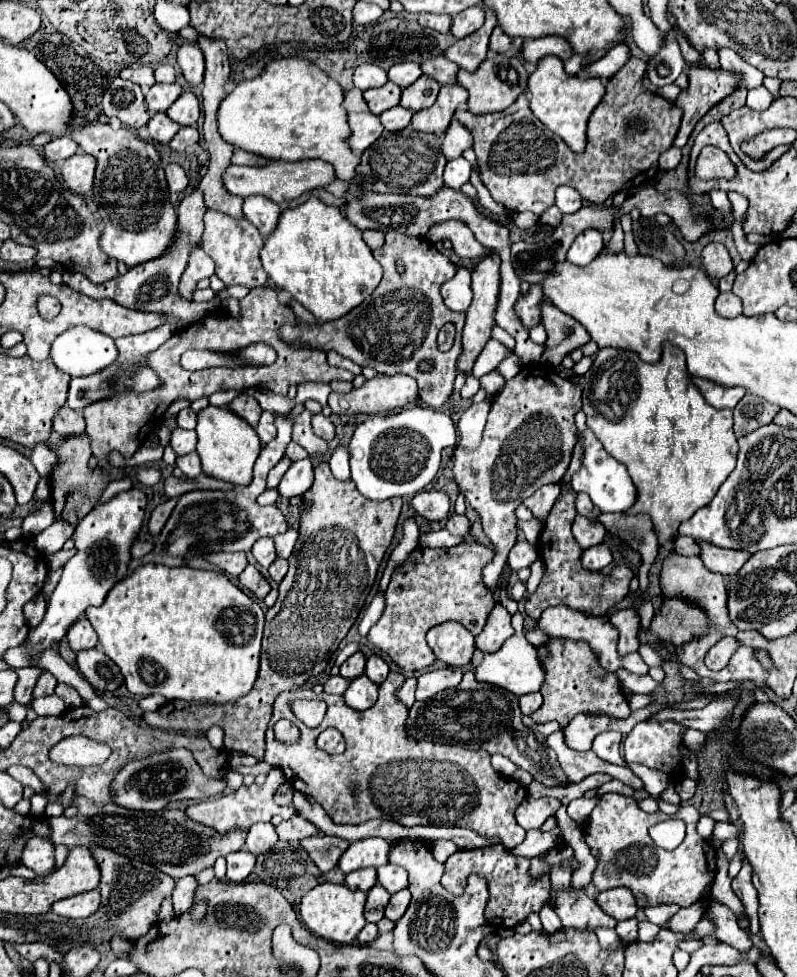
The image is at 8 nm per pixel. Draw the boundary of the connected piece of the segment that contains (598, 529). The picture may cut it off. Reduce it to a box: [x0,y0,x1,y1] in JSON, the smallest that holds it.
[573,516,605,550]

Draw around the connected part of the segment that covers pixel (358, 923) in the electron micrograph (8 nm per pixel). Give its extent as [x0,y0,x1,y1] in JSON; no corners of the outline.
[299,882,367,944]

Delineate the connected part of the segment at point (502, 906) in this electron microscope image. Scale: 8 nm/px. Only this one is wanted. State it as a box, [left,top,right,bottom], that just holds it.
[441,844,551,928]

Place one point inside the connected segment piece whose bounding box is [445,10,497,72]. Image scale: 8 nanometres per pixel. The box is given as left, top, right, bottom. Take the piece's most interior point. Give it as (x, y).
(468, 53)

